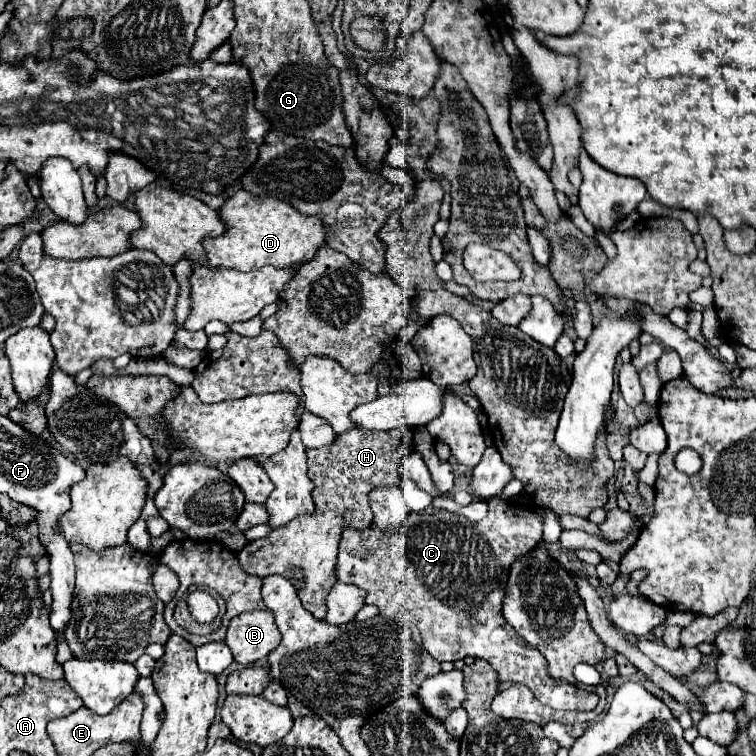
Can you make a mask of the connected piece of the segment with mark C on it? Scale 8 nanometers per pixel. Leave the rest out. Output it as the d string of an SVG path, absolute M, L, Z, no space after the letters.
M498 497L488 501L488 515L474 523L462 517L452 517L448 511L438 511L434 507L422 513L412 513L402 525L398 537L382 537L374 527L366 531L348 529L342 533L342 545L338 549L336 577L338 581L352 583L366 591L366 603L376 605L380 615L400 623L414 623L422 633L424 649L436 661L456 661L464 657L484 659L492 665L498 681L524 683L542 704L561 711L590 711L598 703L598 697L586 689L572 683L554 681L546 673L546 659L534 647L530 647L514 631L512 625L502 617L502 601L506 593L506 579L512 561L530 553L542 541L542 515L532 505L498 501Z

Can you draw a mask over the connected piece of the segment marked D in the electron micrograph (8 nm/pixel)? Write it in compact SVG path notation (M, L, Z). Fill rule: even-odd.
M246 191L234 193L220 207L220 219L226 221L226 231L220 237L208 237L202 241L206 251L204 265L224 267L234 271L256 271L264 265L290 267L294 263L310 261L324 245L322 223L314 217L298 213L294 207L272 197L258 197Z

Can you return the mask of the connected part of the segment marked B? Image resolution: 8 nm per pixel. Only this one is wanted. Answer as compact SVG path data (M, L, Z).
M260 609L234 617L228 625L226 643L232 649L234 661L240 665L250 665L266 657L280 643L274 613L270 609Z

